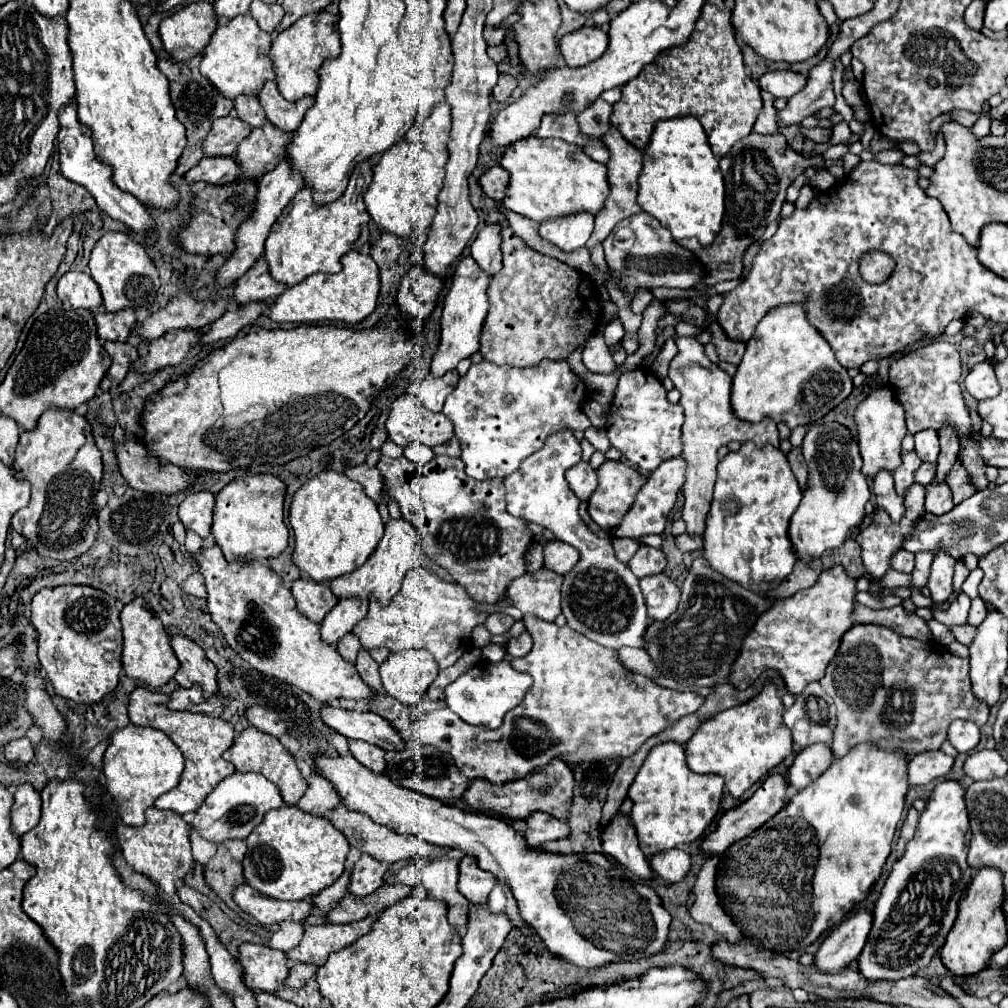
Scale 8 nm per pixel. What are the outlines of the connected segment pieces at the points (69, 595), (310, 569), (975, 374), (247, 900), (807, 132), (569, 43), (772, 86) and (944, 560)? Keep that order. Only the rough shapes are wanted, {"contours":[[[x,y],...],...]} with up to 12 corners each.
{"contours":[[[33,596],[41,668],[59,696],[95,704],[117,686],[113,596]],[[333,470],[295,492],[291,562],[315,582],[357,570],[377,504]],[[979,362],[965,376],[975,400],[993,398],[999,382],[989,362]],[[247,884],[233,890],[243,912],[263,926],[301,922],[311,904],[275,900]],[[803,128],[799,134],[813,142],[827,142],[829,128]],[[583,26],[563,36],[567,66],[585,66],[603,56],[607,34]],[[791,70],[765,72],[761,90],[791,98],[805,86],[805,76]],[[941,548],[933,560],[927,588],[931,600],[953,594],[955,560]]]}

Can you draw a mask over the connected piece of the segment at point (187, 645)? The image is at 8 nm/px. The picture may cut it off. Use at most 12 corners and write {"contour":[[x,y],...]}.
{"contour":[[185,636],[171,648],[181,664],[173,676],[183,688],[199,684],[205,698],[217,692],[217,668]]}

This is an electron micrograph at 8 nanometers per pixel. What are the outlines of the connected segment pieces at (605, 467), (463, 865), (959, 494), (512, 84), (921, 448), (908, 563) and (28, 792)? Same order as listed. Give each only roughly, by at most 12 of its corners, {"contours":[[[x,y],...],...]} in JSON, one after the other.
{"contours":[[[605,460],[589,514],[611,530],[633,506],[647,476]],[[459,862],[459,892],[469,900],[489,896],[497,878],[477,866]],[[953,466],[945,482],[953,492],[953,504],[973,496],[975,484],[965,468]],[[501,74],[493,88],[497,102],[511,98],[517,80],[513,76]],[[937,430],[915,434],[915,452],[923,462],[937,462]],[[907,550],[891,556],[891,568],[911,572],[915,556]],[[31,784],[17,786],[11,830],[33,830],[41,816],[41,796]]]}

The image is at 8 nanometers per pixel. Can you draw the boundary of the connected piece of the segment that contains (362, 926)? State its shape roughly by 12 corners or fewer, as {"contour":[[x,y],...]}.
{"contour":[[375,918],[351,924],[305,924],[285,956],[323,966],[331,952],[367,934]]}

